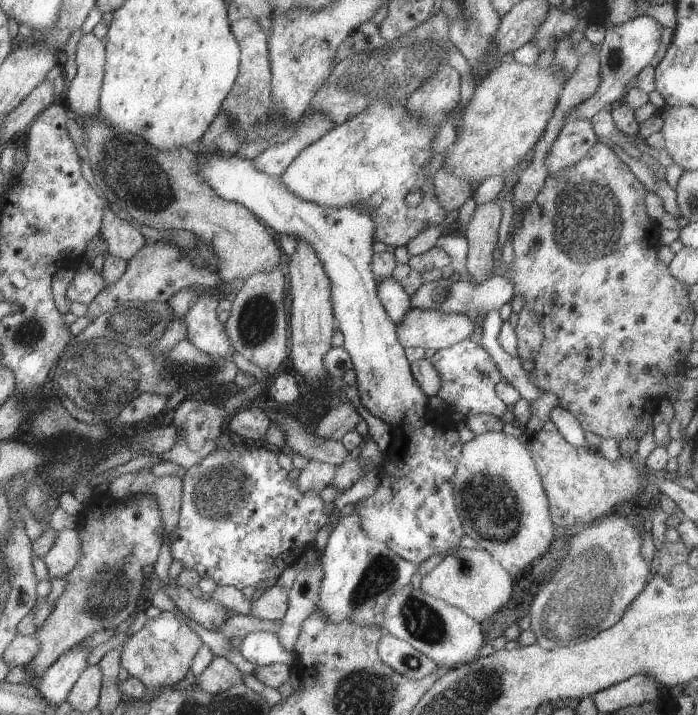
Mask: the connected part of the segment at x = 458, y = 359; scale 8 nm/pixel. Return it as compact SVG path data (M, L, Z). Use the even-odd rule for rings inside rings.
M464 339L451 347L437 350L430 360L441 376L441 387L437 395L454 411L466 418L476 414L492 414L500 419L508 412L506 404L498 398L495 389L503 376L490 353L477 340Z

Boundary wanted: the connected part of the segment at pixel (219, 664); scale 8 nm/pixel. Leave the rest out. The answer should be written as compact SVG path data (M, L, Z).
M215 657L209 667L196 677L196 684L206 693L217 695L231 689L232 685L242 685L243 674L230 660Z

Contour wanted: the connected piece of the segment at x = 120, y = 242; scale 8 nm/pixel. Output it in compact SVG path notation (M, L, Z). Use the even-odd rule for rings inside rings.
M109 208L103 216L102 238L108 244L108 253L128 262L147 242L138 228L120 219L115 208Z

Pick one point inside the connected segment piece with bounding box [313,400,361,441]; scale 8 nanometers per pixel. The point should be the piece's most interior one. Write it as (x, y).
(343, 418)

